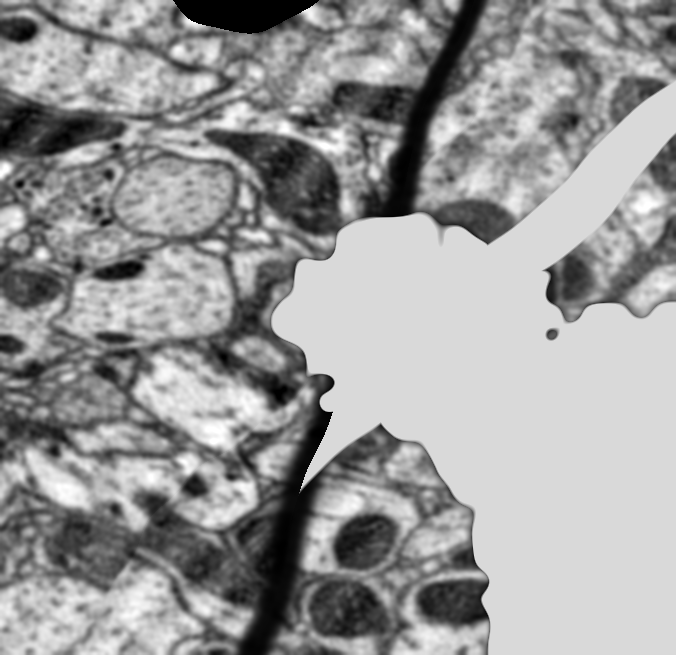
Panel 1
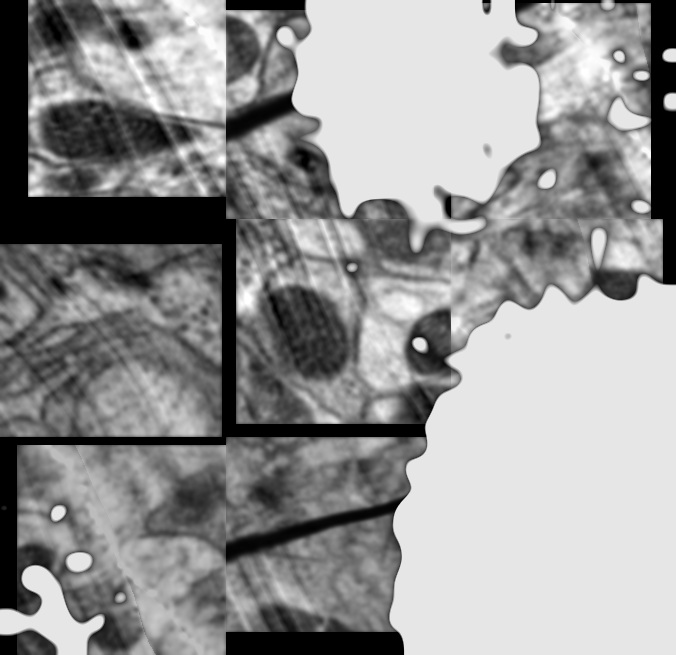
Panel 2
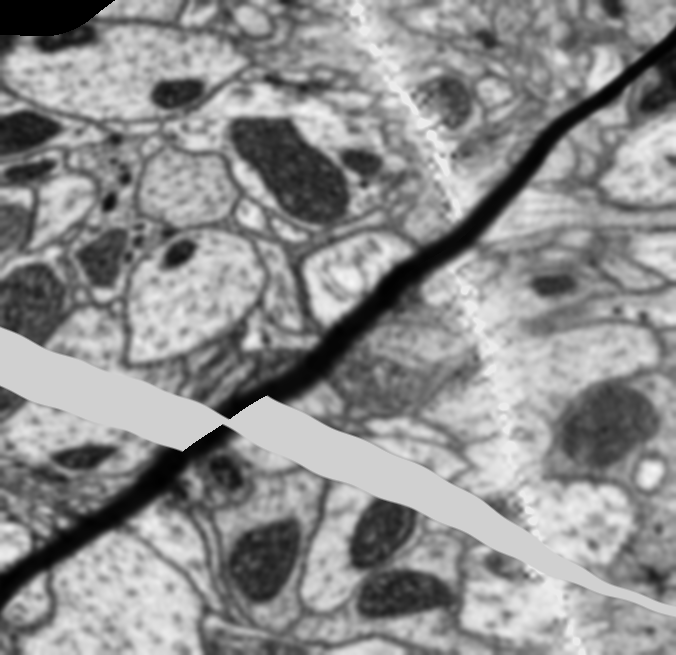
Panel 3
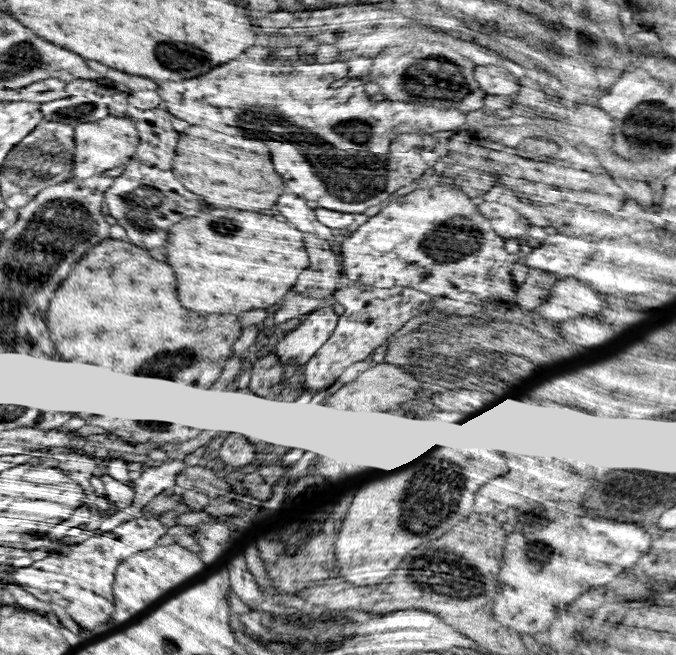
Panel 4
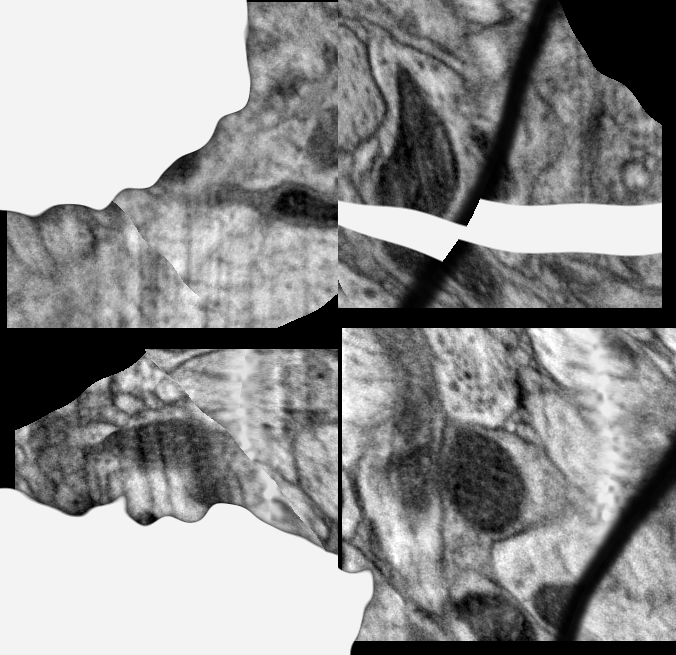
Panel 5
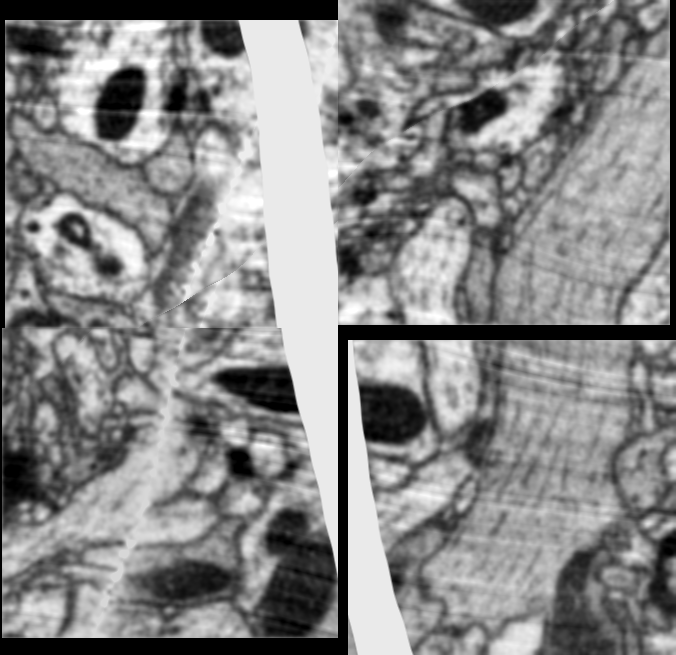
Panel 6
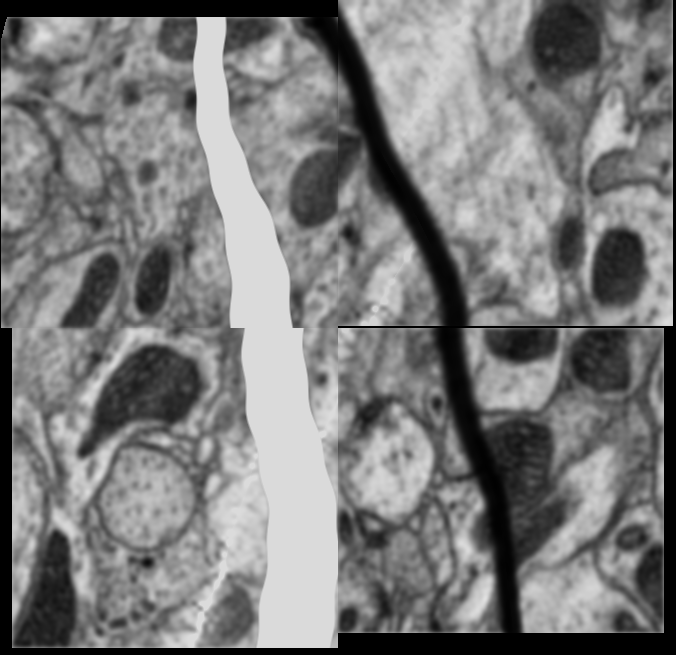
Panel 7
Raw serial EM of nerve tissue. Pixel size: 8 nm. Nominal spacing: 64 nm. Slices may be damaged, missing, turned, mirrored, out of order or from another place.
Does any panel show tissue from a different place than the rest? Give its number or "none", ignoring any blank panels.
6

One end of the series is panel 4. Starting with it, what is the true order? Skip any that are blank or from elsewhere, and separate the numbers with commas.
4, 3, 2, 5, 1, 7

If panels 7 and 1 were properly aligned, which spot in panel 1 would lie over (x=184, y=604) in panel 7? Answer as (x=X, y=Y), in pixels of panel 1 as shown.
(x=53, y=249)

